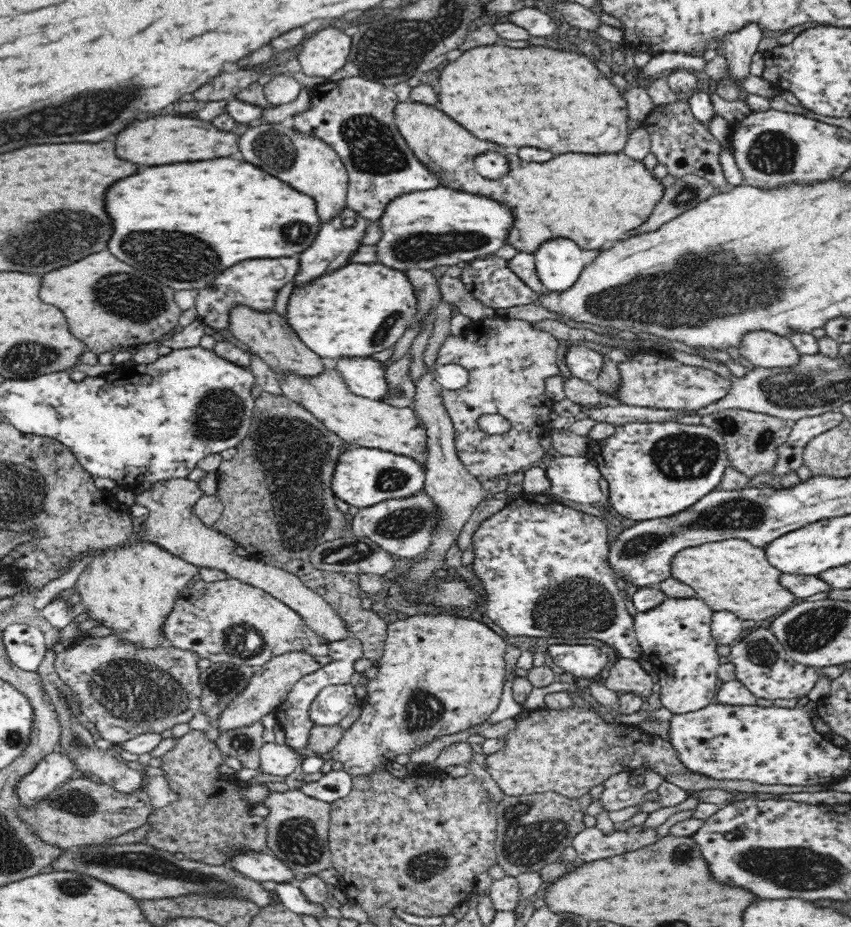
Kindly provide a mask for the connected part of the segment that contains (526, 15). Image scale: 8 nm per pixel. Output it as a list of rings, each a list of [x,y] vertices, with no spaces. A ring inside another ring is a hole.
[[[523,7],[520,10],[509,12],[506,20],[516,26],[522,26],[530,32],[530,36],[536,36],[536,38],[551,38],[562,28],[559,21],[554,23],[546,13],[536,7]]]

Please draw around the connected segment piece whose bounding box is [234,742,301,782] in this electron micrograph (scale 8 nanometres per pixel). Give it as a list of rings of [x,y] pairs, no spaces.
[[[265,743],[260,750],[260,762],[258,768],[243,768],[241,772],[234,775],[238,782],[248,781],[257,775],[270,775],[288,778],[297,772],[298,754],[288,744]]]

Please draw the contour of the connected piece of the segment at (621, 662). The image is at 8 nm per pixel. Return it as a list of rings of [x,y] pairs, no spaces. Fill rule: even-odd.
[[[621,657],[612,659],[612,668],[606,673],[608,676],[603,678],[603,684],[612,692],[634,691],[646,698],[652,692],[652,680],[637,660]]]

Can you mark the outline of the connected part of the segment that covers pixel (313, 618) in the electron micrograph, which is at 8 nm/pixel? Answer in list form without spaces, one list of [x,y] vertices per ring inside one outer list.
[[[172,478],[166,482],[156,482],[151,489],[134,493],[133,503],[149,510],[145,522],[145,539],[182,557],[188,564],[222,570],[227,576],[236,577],[246,584],[251,584],[267,592],[272,598],[290,607],[303,620],[304,624],[307,624],[328,642],[352,635],[346,630],[336,611],[316,591],[304,586],[297,575],[254,558],[247,560],[240,557],[234,549],[235,542],[229,537],[220,535],[211,527],[204,526],[193,511],[195,502],[198,502],[202,496],[206,496],[206,493],[202,492],[200,483],[188,478]]]

